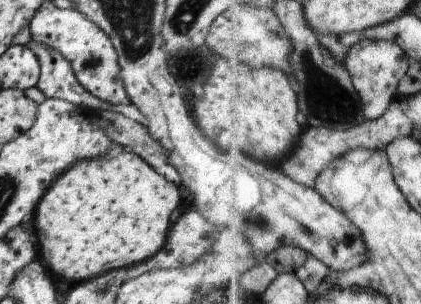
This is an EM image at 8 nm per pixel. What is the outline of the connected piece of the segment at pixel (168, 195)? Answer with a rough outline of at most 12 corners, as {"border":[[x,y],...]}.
{"border":[[139,155],[79,161],[33,222],[72,283],[159,253],[181,193]]}

